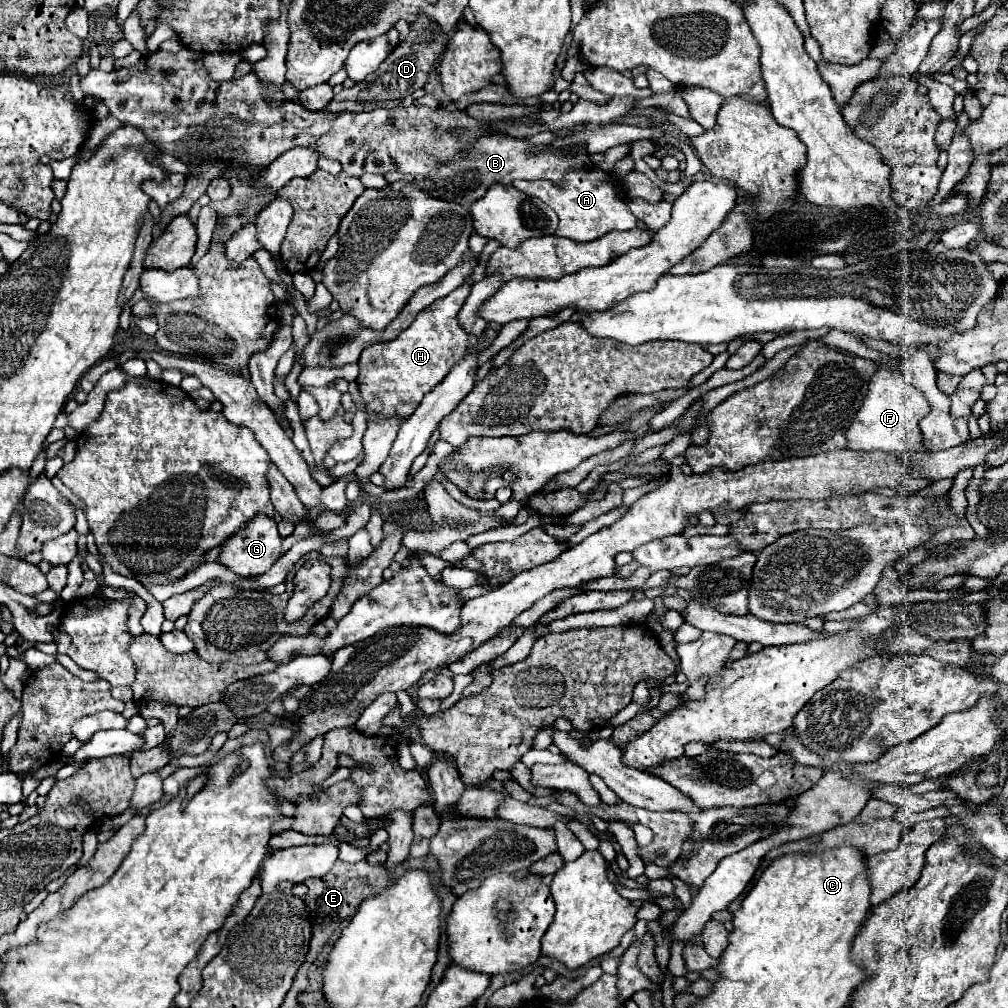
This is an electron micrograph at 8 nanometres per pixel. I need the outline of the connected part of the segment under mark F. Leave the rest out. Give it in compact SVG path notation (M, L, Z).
M880 368L870 380L868 396L860 406L852 426L846 432L848 448L882 450L882 452L922 452L922 434L918 422L930 412L928 400L914 388L912 380L896 368Z

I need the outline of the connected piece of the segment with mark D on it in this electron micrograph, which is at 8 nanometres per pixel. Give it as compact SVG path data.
M418 16L418 20L414 24L410 24L410 34L382 62L382 68L378 68L378 72L366 76L364 82L356 82L352 88L344 88L340 94L336 94L332 98L332 102L322 112L348 112L348 110L350 112L368 112L374 108L398 106L406 96L420 90L428 82L428 76L432 72L438 72L440 58L446 52L446 42L448 42L448 34L442 32L442 28L438 28L434 24L434 20L430 20L426 16Z

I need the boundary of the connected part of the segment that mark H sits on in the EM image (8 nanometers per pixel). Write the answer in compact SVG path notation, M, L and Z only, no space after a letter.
M464 284L456 288L452 294L430 304L430 308L424 308L412 322L412 326L400 332L398 338L390 342L370 344L364 350L358 362L360 374L356 382L368 412L408 418L422 402L422 398L448 376L450 368L454 368L454 364L458 364L462 356L466 356L484 340L484 334L470 336L462 326L458 326L458 312L468 294L470 286Z

